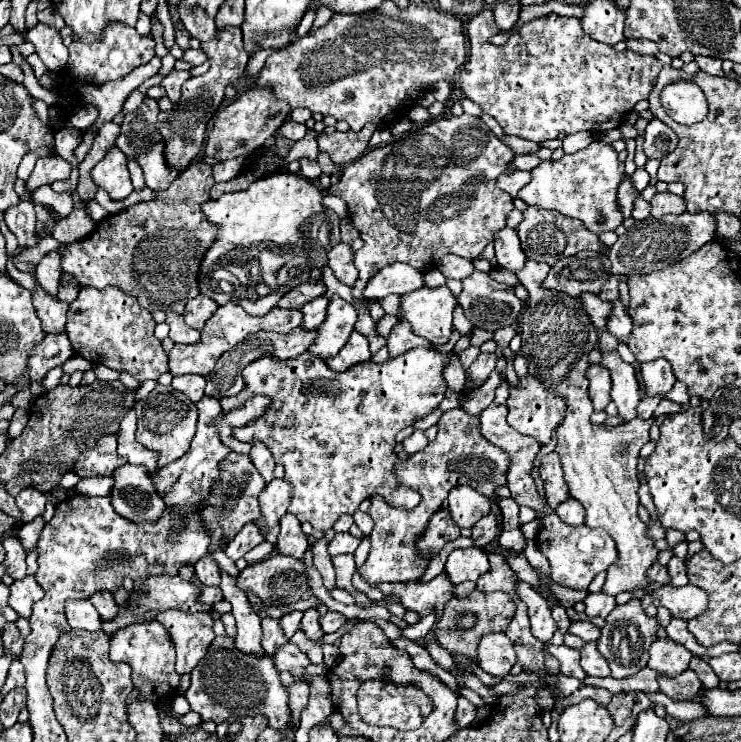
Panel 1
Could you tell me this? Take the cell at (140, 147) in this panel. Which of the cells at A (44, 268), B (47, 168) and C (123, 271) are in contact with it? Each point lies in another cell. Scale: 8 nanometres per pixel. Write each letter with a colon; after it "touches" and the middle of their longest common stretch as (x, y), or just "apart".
A: apart
B: apart
C: touches (168, 185)

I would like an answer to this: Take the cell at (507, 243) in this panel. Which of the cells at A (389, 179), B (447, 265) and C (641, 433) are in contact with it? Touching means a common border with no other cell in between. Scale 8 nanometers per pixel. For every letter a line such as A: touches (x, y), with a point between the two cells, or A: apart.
A: touches (495, 232)
B: apart
C: touches (522, 267)

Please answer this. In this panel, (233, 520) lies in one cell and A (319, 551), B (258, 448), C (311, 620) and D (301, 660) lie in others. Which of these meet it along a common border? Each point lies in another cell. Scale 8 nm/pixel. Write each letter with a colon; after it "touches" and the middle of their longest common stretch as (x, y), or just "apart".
A: apart
B: touches (256, 467)
C: apart
D: apart

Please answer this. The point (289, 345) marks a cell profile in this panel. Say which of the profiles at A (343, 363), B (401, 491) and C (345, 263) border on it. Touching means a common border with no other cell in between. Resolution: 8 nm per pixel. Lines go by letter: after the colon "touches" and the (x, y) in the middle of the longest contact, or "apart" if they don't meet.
A: apart
B: touches (254, 362)
C: apart

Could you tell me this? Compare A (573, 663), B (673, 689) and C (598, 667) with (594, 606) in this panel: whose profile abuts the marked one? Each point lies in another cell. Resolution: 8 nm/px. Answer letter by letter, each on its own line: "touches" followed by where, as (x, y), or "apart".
A: apart
B: apart
C: apart

